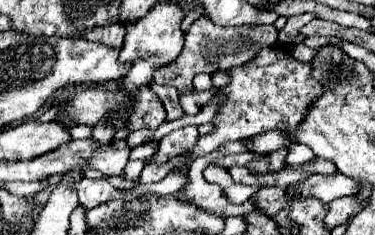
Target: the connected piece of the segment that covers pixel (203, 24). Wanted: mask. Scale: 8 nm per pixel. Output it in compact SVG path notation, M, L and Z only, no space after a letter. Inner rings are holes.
M207 17L197 19L187 35L179 57L169 65L155 71L155 83L169 85L179 91L193 89L193 79L201 73L212 74L218 70L228 70L251 61L261 49L273 47L277 43L277 29L273 25L241 25L241 27L219 27Z

